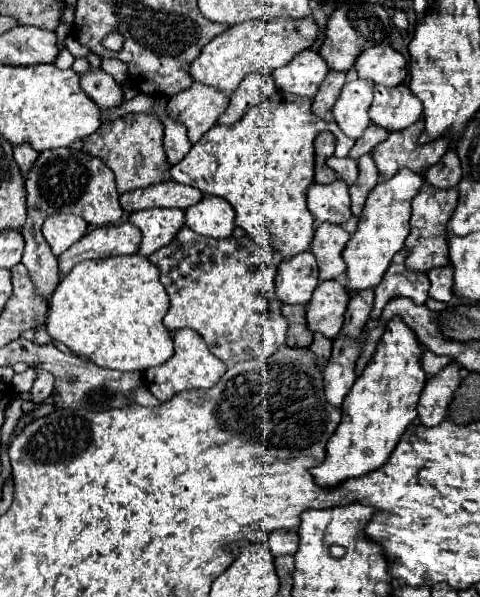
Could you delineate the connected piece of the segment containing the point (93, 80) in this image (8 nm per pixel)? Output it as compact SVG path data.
M86 70L78 74L80 88L100 106L100 108L116 108L124 102L122 86L104 70Z

